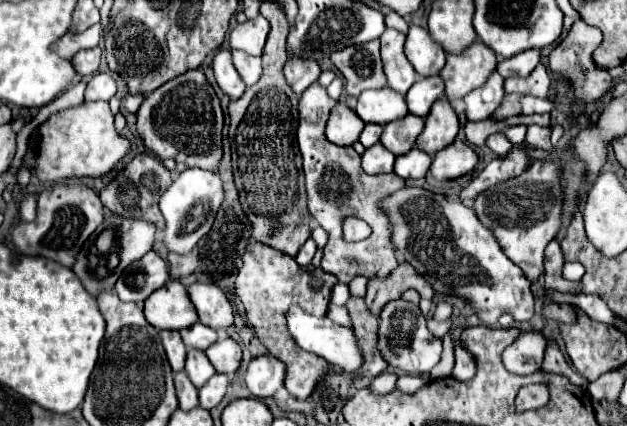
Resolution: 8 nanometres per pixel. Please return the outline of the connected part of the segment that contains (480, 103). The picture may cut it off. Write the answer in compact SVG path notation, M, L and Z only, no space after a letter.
M493 72L483 86L475 88L473 92L469 92L463 98L467 120L485 120L485 118L491 118L493 112L501 106L503 98L505 98L503 78L497 72Z

